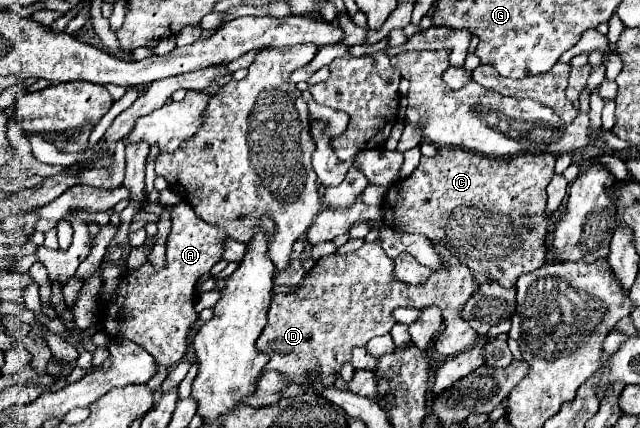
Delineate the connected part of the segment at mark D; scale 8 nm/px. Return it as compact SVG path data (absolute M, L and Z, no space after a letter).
M375 239L373 243L365 243L361 249L347 253L347 255L333 253L333 255L321 257L315 263L315 267L305 275L305 279L301 281L297 293L275 295L271 299L271 307L267 313L267 325L257 339L257 349L269 355L269 363L265 369L275 369L275 371L283 373L285 377L289 377L289 381L301 383L307 389L311 389L311 383L307 381L307 377L309 377L309 371L317 367L325 385L335 383L335 373L341 369L343 361L351 359L353 347L363 347L371 337L387 335L391 331L391 327L395 325L391 311L395 307L421 309L421 307L437 305L441 309L442 317L445 319L445 329L435 340L434 346L437 352L443 356L454 357L463 349L467 349L469 345L473 345L477 339L477 333L469 327L469 323L465 319L461 319L459 309L467 303L467 299L473 295L473 291L477 291L479 283L473 283L473 271L469 271L469 267L465 267L465 263L461 263L443 243L437 243L435 247L437 247L441 259L445 259L445 267L441 271L431 273L431 277L423 285L409 285L409 283L393 281L393 265L395 263L391 257L385 255L379 239Z

